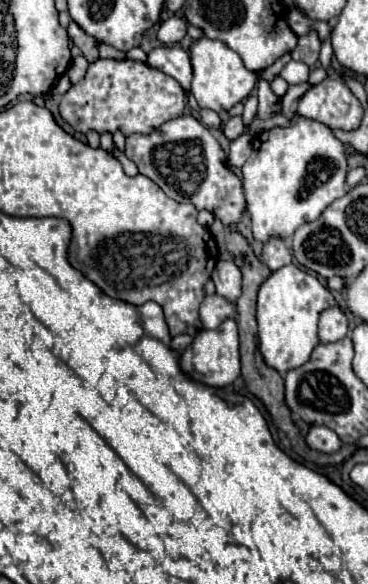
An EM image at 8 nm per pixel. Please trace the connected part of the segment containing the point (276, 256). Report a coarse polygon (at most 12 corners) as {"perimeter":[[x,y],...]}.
{"perimeter":[[281,237],[263,245],[261,263],[271,271],[293,263]]}

